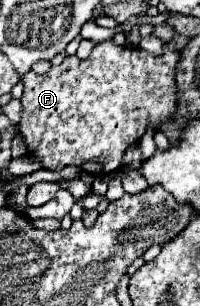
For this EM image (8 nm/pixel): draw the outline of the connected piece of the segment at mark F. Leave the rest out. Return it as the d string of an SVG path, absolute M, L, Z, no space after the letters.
M104 41L92 49L88 59L66 57L60 65L52 65L42 75L36 75L34 71L24 75L24 95L20 99L22 117L18 131L26 143L28 155L48 171L60 171L68 165L76 165L90 175L108 175L118 171L126 149L144 137L148 125L158 131L164 121L176 117L176 63L180 59L180 51L174 41L164 43L162 51L162 55L152 55L140 47Z

